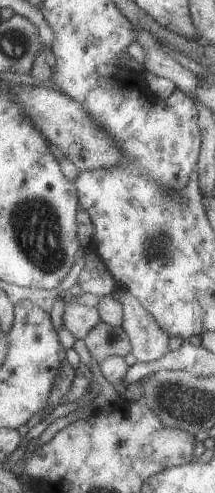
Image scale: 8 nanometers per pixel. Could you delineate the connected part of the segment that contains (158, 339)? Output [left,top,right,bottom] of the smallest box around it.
[115,285,171,362]

